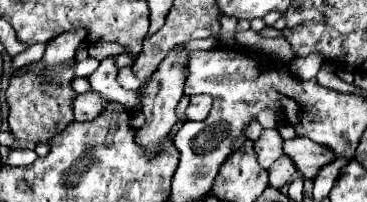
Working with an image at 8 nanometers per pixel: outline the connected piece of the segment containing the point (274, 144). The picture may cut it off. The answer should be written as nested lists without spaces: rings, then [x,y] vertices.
[[[271,128],[271,130],[263,130],[261,136],[255,140],[255,152],[259,158],[259,164],[269,170],[273,166],[273,162],[283,154],[283,138],[281,134]]]

